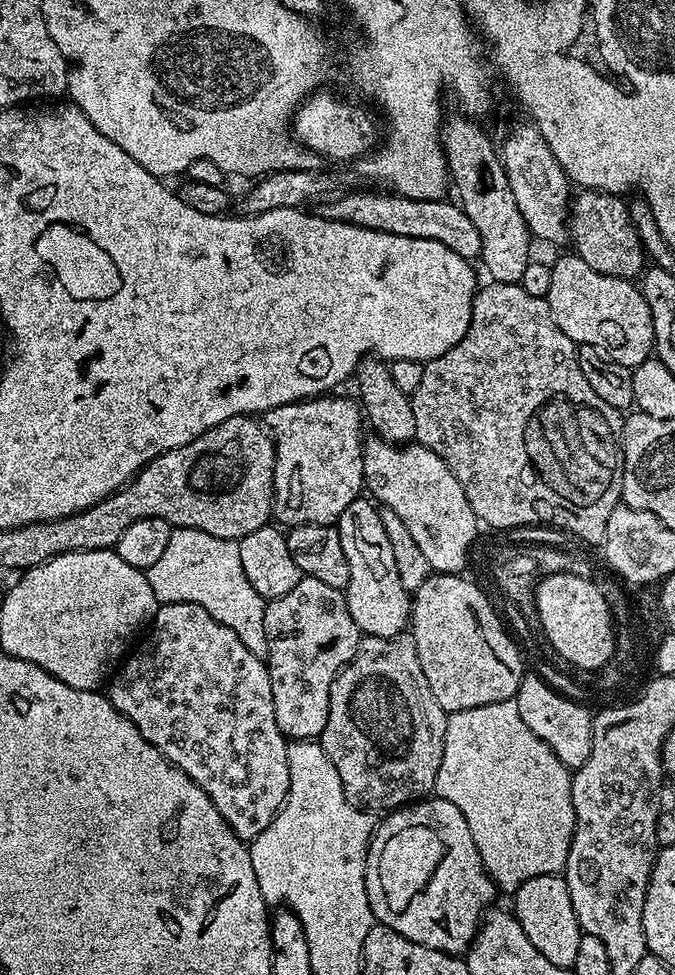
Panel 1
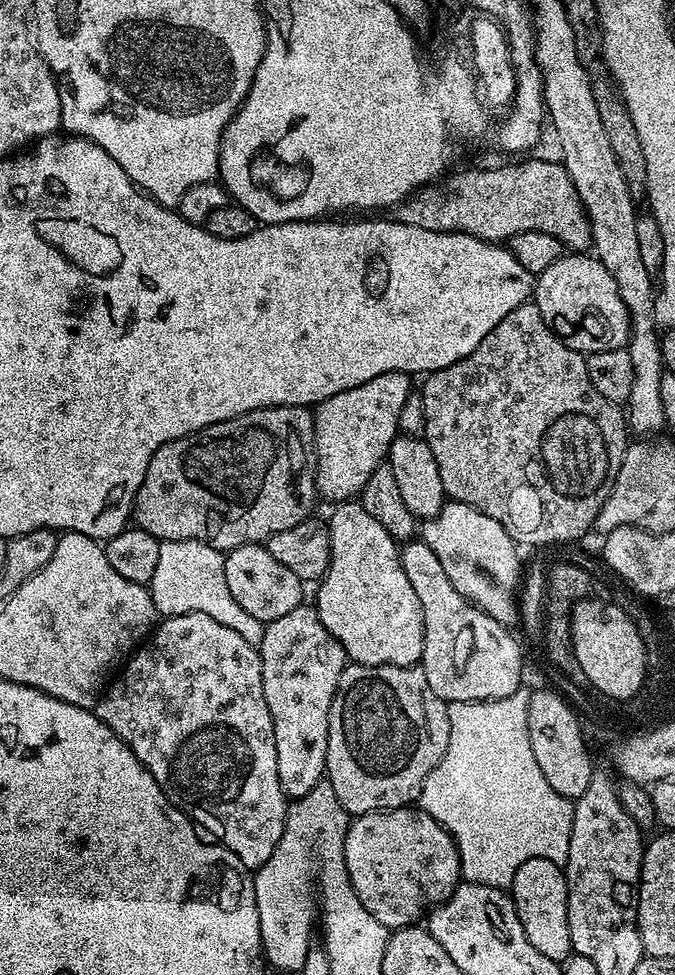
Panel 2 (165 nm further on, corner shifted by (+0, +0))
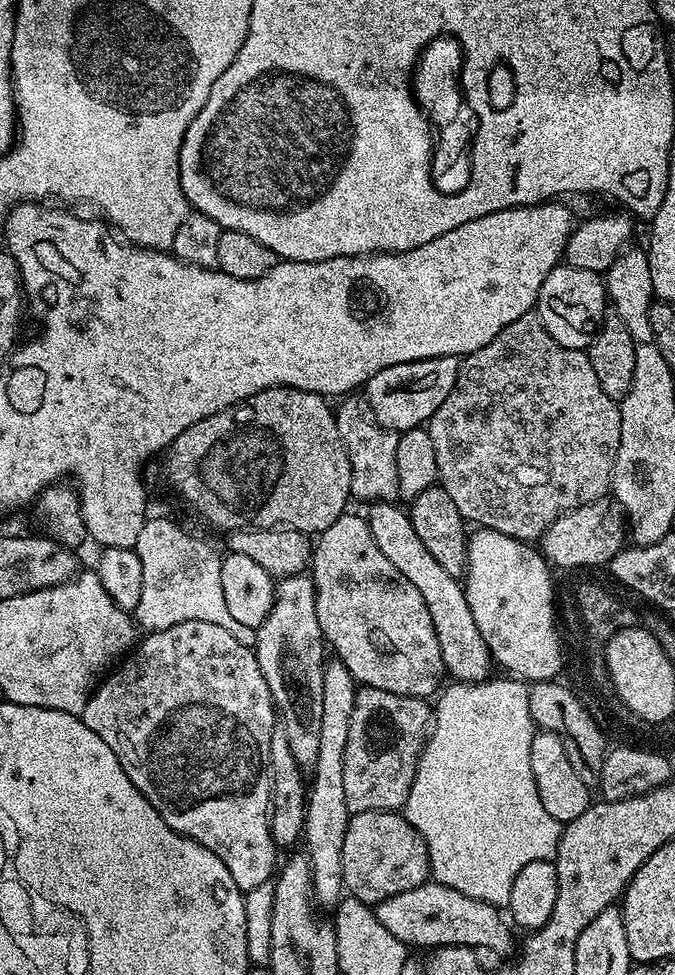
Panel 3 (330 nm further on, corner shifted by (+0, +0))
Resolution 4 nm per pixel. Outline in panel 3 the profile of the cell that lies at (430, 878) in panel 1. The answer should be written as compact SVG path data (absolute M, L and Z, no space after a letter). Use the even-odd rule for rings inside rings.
M399 811L390 812L357 812L349 815L346 826L346 839L342 841L342 874L347 895L360 900L361 905L375 906L386 898L394 898L394 894L402 894L406 890L414 890L418 886L429 883L428 851L426 842L408 819Z

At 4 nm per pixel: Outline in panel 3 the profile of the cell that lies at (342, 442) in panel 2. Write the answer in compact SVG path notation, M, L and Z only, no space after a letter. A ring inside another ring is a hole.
M443 356L402 362L398 366L378 370L378 374L374 374L374 378L370 378L366 385L366 399L370 410L374 410L374 418L383 428L389 428L397 434L427 425L434 410L446 402L446 394L454 390L459 369L460 360L457 357Z

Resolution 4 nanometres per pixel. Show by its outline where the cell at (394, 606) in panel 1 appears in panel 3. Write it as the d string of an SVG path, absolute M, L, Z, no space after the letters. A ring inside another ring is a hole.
M345 514L340 516L333 524L326 526L324 532L315 537L310 575L316 587L318 626L322 626L325 645L331 651L332 648L336 651L333 652L335 659L341 660L346 666L346 670L350 670L350 674L356 680L357 685L377 688L378 690L390 690L390 694L402 694L403 696L432 698L437 695L438 689L441 687L440 679L445 679L446 673L442 662L442 650L438 646L438 634L434 630L434 622L430 622L430 610L426 610L426 602L422 602L422 594L418 594L416 587L411 582L406 582L406 578L402 578L402 574L398 574L397 568L387 560L386 554L382 554L382 550L378 550L378 542L374 542L374 534L370 534L370 526L363 515Z

